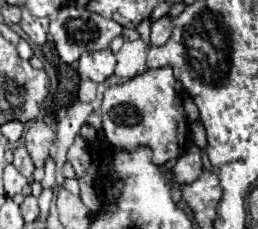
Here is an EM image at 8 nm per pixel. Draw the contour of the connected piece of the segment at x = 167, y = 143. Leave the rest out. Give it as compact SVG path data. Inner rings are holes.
M170 68L146 70L132 80L112 86L104 92L102 102L102 130L114 150L134 152L134 148L148 146L154 152L154 164L166 164L184 152L188 140L188 122L182 112L182 100L174 90L176 78Z

